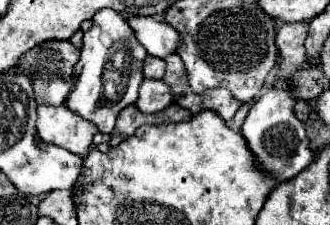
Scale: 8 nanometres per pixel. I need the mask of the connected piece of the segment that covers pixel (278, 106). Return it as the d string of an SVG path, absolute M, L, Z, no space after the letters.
M274 79L270 87L254 101L250 113L242 125L242 135L248 141L250 151L256 155L258 165L264 171L270 171L278 181L288 181L298 175L302 169L314 163L314 151L310 149L310 139L306 135L304 123L296 119L294 105L298 103L294 95L294 87L290 87L290 79Z

